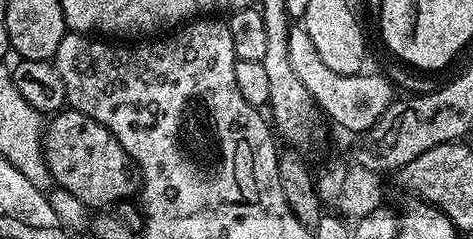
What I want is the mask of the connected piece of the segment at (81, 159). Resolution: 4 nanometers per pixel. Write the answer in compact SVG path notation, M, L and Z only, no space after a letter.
M67 107L50 118L45 129L45 152L52 182L58 188L77 195L77 199L81 199L81 203L92 210L103 211L108 207L115 207L122 197L131 197L134 193L136 196L137 170L134 164L129 163L121 143L104 125L97 123L97 119L89 119L89 115L81 111Z

